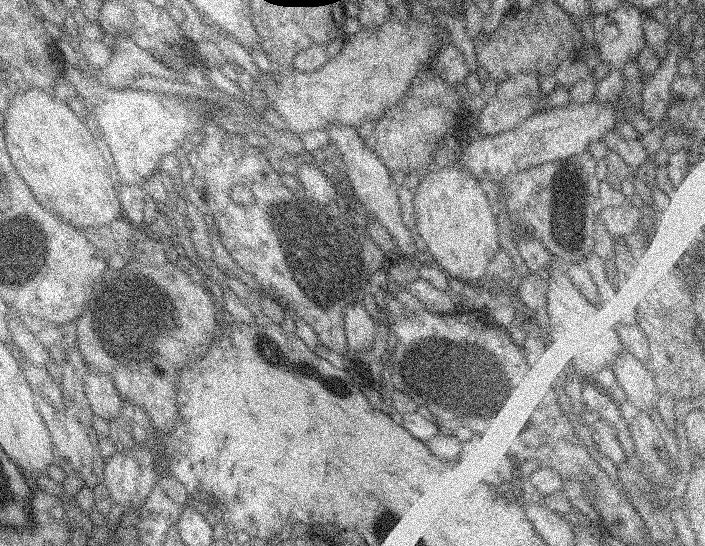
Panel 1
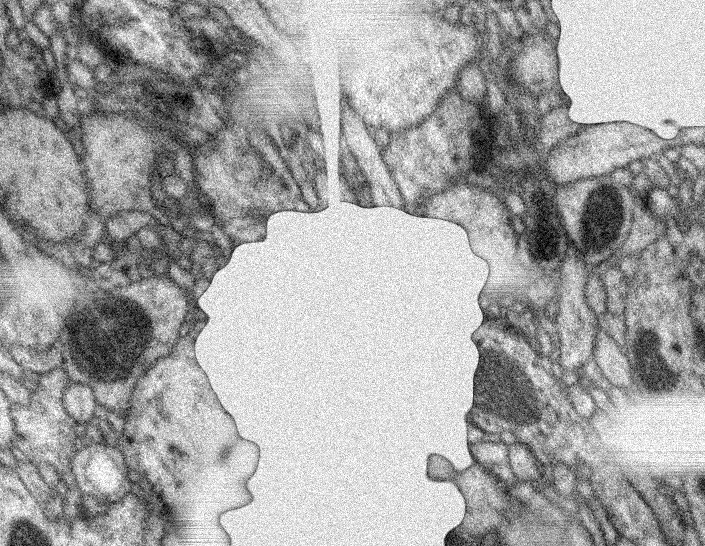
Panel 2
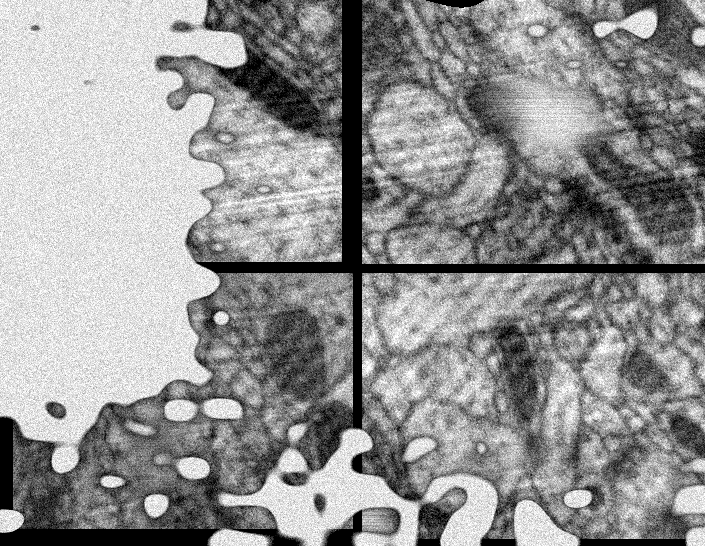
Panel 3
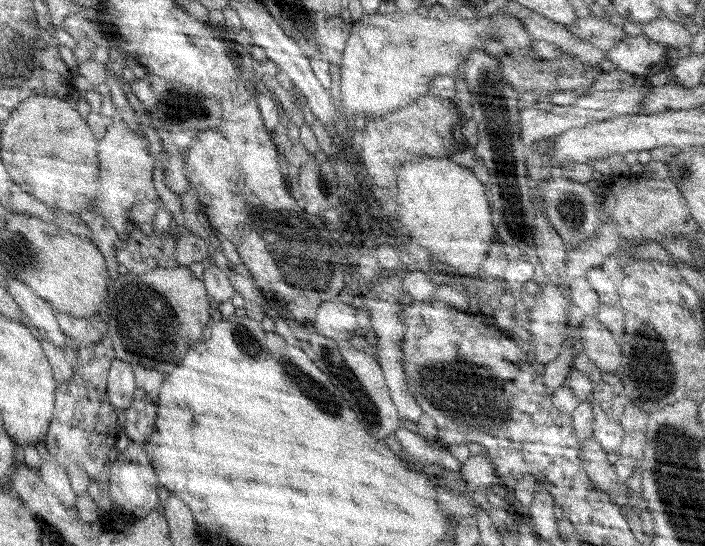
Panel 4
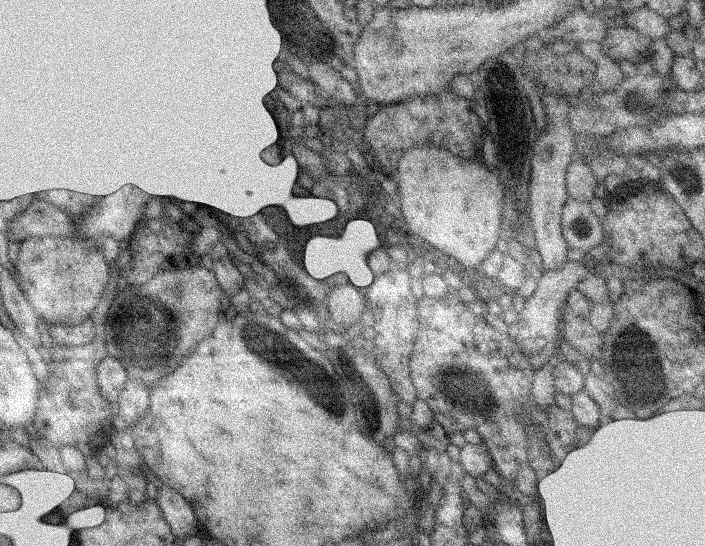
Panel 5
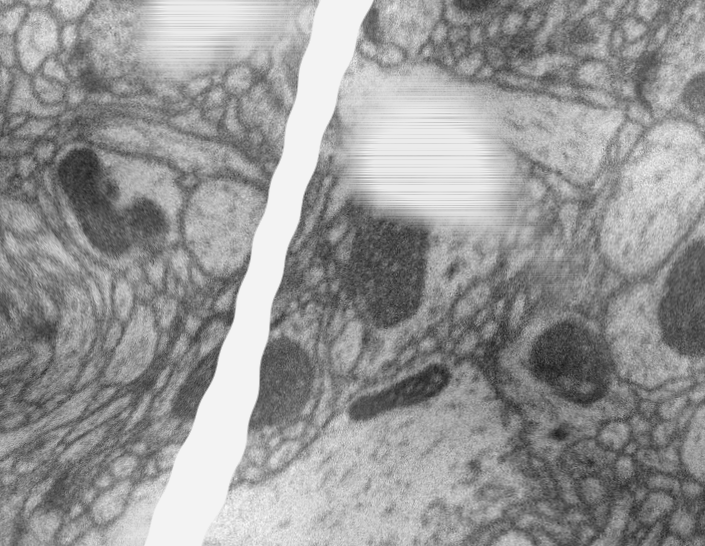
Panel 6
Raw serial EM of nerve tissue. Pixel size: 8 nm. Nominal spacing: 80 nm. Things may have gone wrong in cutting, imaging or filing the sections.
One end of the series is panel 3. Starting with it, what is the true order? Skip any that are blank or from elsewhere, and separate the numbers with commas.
3, 5, 4, 2, 1, 6

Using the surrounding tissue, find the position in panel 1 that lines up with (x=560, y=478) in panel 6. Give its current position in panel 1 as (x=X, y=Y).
(x=159, y=460)

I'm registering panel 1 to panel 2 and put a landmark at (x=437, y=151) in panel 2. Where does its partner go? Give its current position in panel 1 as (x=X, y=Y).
(x=422, y=126)

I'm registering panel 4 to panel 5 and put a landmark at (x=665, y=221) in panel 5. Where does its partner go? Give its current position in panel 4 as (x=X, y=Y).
(x=655, y=203)

